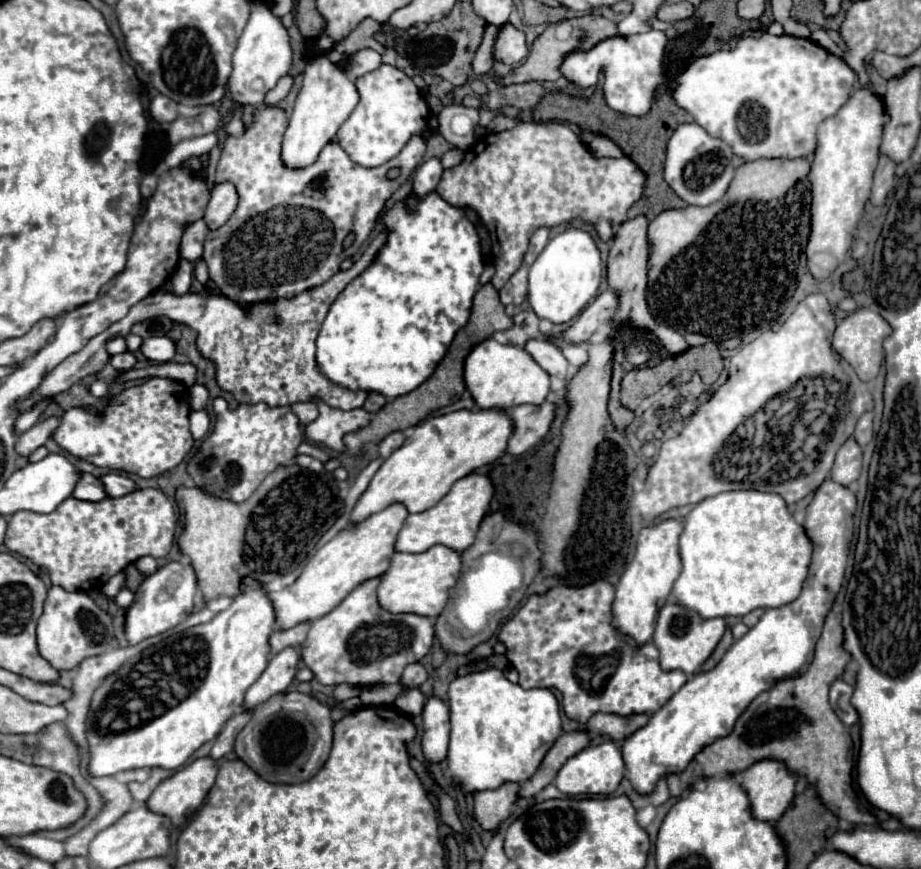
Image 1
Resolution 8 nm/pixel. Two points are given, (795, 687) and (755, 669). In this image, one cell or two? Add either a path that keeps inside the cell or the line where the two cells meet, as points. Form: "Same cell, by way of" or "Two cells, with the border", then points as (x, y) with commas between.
Two cells, with the border (755, 699), (759, 697), (759, 694), (770, 690), (774, 683), (786, 680), (787, 678), (796, 678), (804, 674), (811, 665)

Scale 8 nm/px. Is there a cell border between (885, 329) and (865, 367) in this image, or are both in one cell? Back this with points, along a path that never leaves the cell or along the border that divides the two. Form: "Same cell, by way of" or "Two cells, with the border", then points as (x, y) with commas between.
Same cell, by way of (867, 339)

